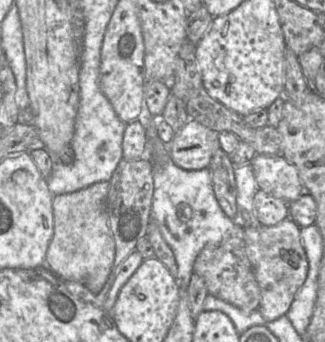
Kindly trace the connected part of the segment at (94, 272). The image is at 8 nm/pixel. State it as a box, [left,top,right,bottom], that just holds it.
[45,181,115,293]

